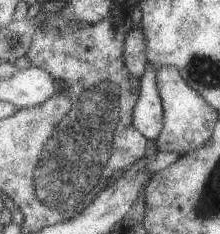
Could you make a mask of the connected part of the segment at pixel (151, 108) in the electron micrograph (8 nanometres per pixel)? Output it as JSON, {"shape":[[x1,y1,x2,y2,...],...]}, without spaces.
{"shape":[[147,62,145,74,140,80,141,96,134,108,134,123,139,132,156,141,166,126,164,102,156,81,158,72]]}

